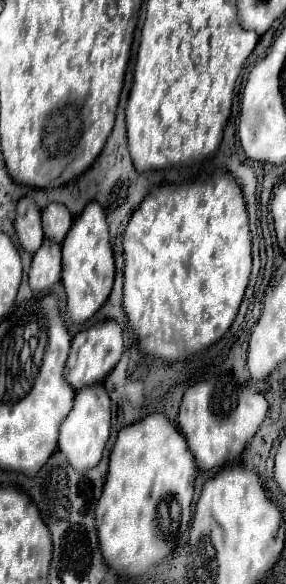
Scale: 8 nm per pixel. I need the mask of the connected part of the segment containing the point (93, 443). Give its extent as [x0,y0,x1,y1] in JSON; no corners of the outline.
[59,383,111,471]

